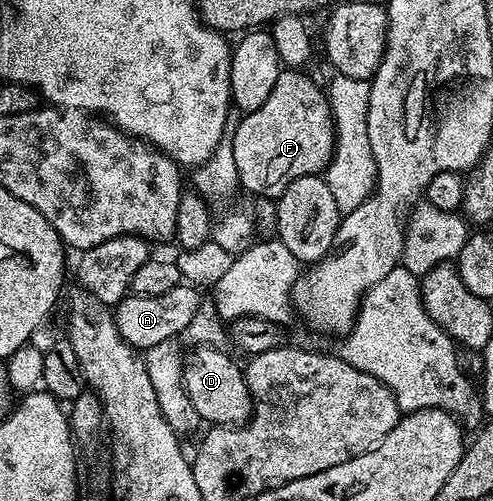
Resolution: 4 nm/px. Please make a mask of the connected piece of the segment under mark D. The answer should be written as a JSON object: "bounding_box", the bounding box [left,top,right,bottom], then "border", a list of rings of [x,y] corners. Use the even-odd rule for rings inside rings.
{"bounding_box":[183,345,251,427],"border":[[[195,345],[190,350],[183,360],[183,384],[200,420],[217,427],[238,427],[246,423],[251,417],[251,394],[244,368],[240,364],[238,367],[222,347]]]}

